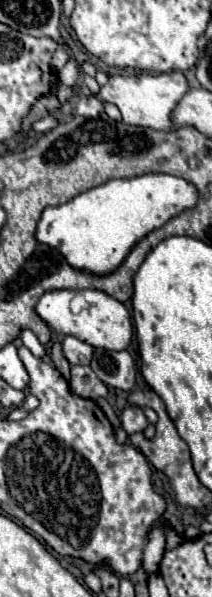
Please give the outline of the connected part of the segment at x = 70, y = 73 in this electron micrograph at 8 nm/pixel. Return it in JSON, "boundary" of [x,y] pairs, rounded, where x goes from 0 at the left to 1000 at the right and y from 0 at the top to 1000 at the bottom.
{"boundary":[[[330,99],[307,114],[274,121],[283,137],[316,144],[344,144],[373,127],[377,111],[358,99]]]}

